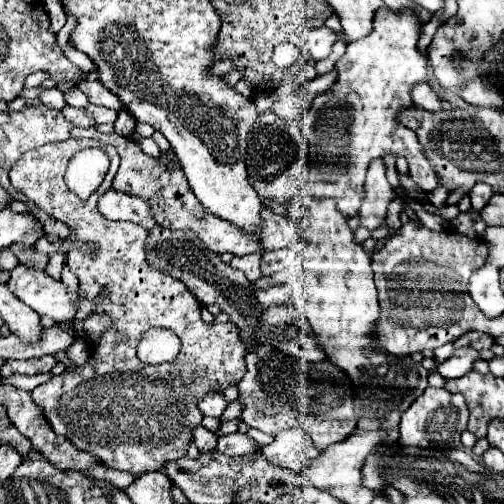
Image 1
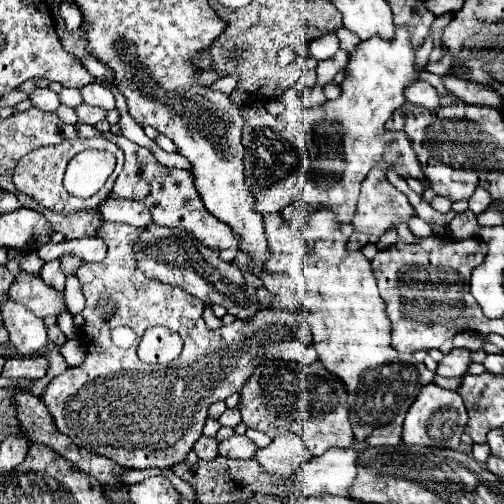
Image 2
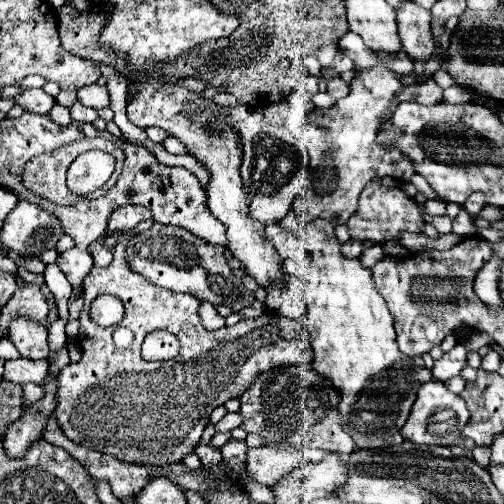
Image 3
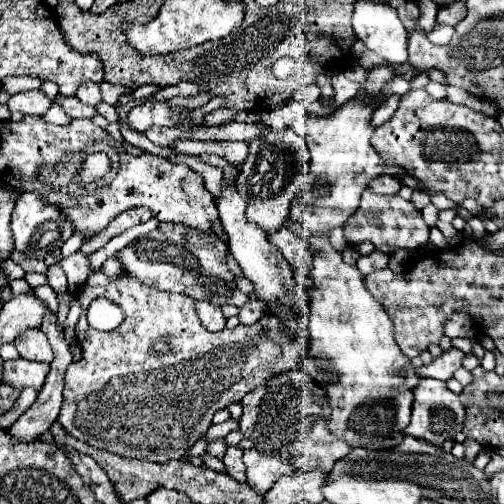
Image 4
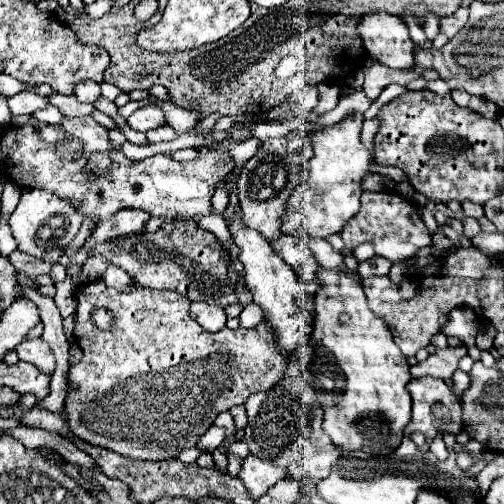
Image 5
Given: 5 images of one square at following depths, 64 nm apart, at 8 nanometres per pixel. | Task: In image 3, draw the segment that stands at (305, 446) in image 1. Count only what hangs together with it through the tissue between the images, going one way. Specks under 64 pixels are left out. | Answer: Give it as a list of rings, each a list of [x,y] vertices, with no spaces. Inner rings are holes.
[[[250,448],[246,456],[246,466],[250,476],[262,484],[272,488],[276,480],[292,472],[292,468],[298,468],[302,462],[302,454],[294,448],[282,450],[282,448]]]

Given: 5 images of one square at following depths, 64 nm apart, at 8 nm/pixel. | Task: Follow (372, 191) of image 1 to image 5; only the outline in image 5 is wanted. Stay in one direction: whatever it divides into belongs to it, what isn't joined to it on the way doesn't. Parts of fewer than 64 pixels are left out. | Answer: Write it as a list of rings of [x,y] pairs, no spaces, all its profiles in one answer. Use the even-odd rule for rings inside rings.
[[[362,192],[360,212],[352,220],[348,220],[340,236],[344,240],[346,252],[352,252],[358,244],[370,242],[376,250],[376,256],[382,256],[394,264],[410,260],[420,248],[432,244],[418,208],[412,204],[404,204],[402,196],[398,196],[396,192]]]

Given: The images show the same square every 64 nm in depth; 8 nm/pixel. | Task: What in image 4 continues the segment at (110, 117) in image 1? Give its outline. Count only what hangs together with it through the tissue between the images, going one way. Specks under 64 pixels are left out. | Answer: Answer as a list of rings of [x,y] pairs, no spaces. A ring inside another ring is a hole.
[[[58,94],[58,96],[54,98],[54,102],[60,104],[60,106],[64,108],[64,112],[66,112],[72,120],[74,120],[74,118],[94,118],[94,116],[96,116],[96,108],[82,104],[80,100],[76,100],[76,96],[66,98],[66,96],[60,96],[60,94]]]

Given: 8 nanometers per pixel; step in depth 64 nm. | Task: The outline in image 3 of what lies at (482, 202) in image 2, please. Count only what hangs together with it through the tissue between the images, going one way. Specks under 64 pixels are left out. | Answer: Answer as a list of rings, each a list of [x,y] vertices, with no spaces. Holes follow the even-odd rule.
[[[472,194],[472,196],[464,202],[464,210],[466,210],[468,214],[472,214],[472,216],[480,214],[482,208],[484,208],[484,198],[482,198],[480,194]]]

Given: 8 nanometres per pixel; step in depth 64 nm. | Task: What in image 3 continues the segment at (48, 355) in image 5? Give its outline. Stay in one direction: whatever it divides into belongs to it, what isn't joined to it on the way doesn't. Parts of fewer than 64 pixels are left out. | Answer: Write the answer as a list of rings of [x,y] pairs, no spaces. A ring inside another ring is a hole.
[[[16,318],[10,324],[10,340],[18,348],[18,352],[24,358],[40,360],[48,358],[48,330],[42,326],[42,322],[30,322],[24,318]]]

